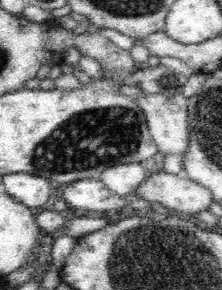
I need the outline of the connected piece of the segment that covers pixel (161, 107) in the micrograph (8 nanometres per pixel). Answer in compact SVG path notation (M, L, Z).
M143 94L134 100L145 114L151 138L161 154L185 155L189 150L188 99L163 94Z

